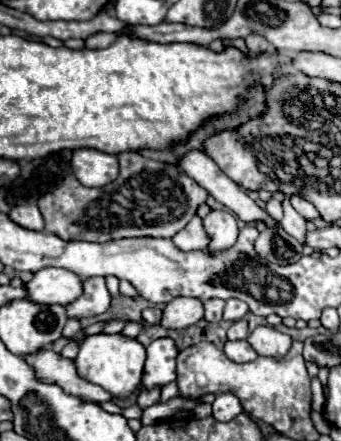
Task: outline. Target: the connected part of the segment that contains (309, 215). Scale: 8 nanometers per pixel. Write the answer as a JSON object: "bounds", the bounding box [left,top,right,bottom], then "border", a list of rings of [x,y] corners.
{"bounds":[291,196,319,220],"border":[[[291,196],[291,206],[293,206],[305,220],[315,220],[315,218],[319,218],[317,208],[315,208],[311,202],[307,202],[305,198],[301,198],[301,196]]]}

